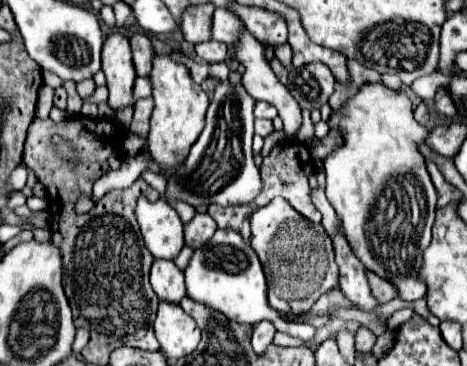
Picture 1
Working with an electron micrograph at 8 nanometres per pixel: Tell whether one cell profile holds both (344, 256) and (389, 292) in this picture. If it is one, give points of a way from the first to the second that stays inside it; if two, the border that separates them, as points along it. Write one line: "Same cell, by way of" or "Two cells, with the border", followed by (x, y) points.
Two cells, with the border (368, 272), (368, 284), (371, 288), (373, 297), (377, 300), (377, 303), (379, 305)

